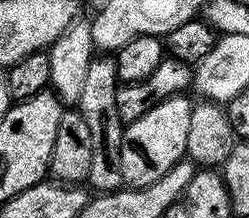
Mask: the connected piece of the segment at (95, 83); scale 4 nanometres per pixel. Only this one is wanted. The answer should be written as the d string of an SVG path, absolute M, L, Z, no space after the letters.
M94 57L90 61L90 69L86 69L78 110L82 117L86 117L86 126L90 128L91 160L86 183L96 193L118 191L125 186L122 177L122 137L126 125L118 117L117 86L115 58Z

